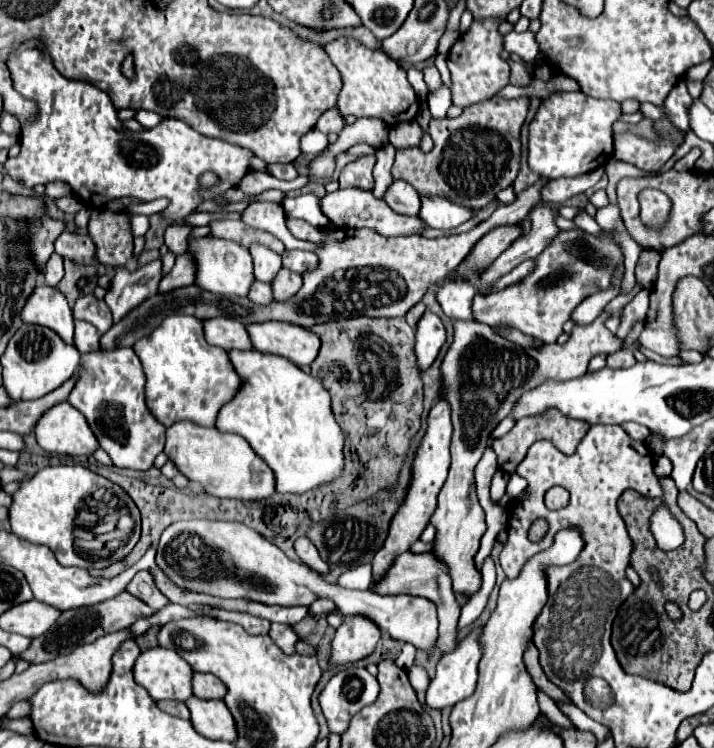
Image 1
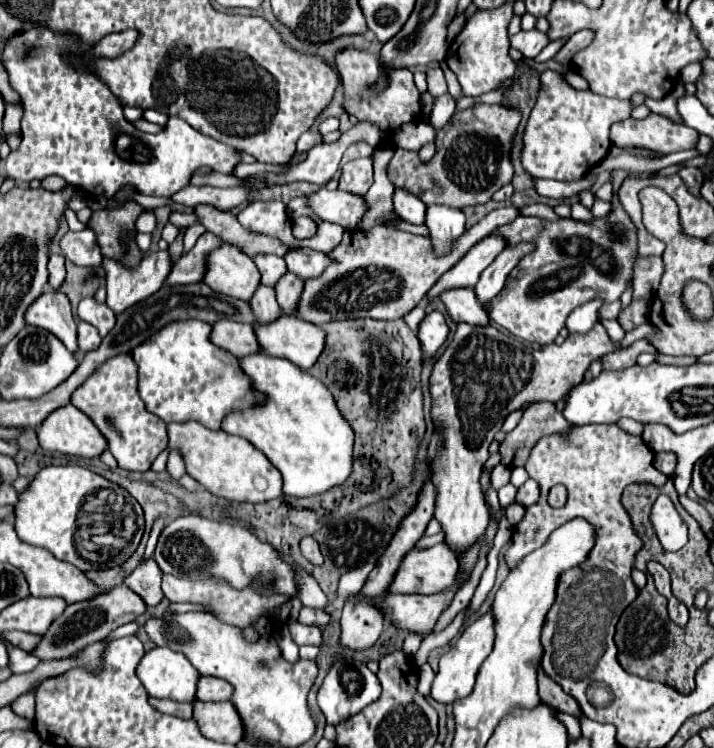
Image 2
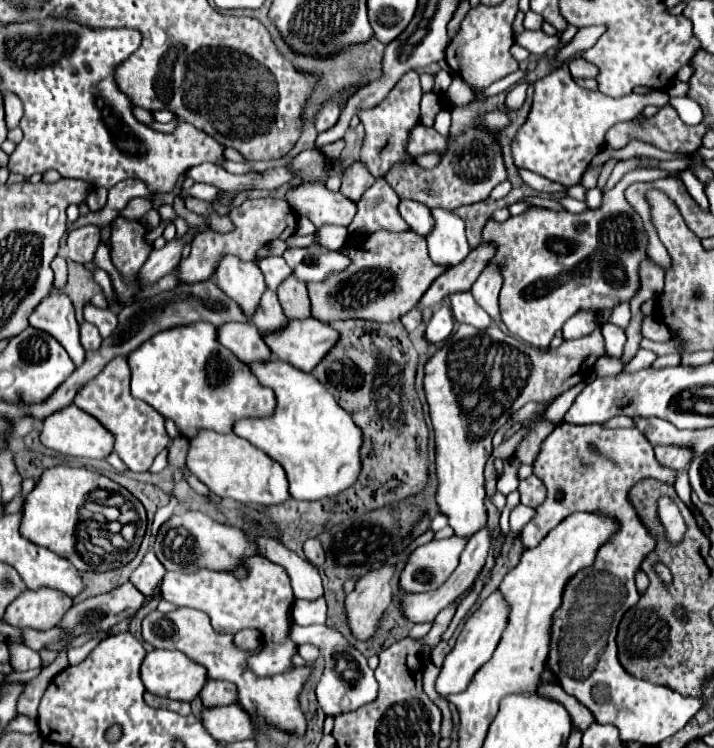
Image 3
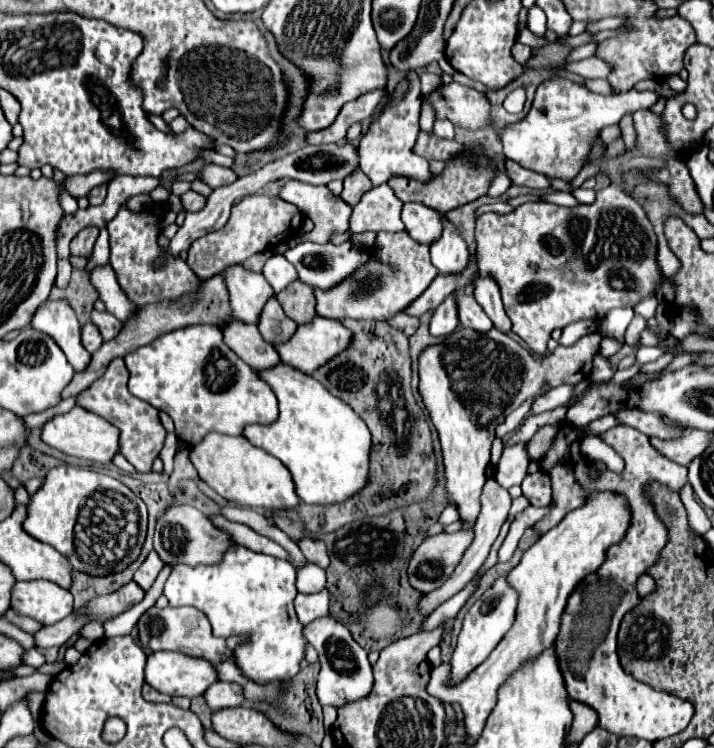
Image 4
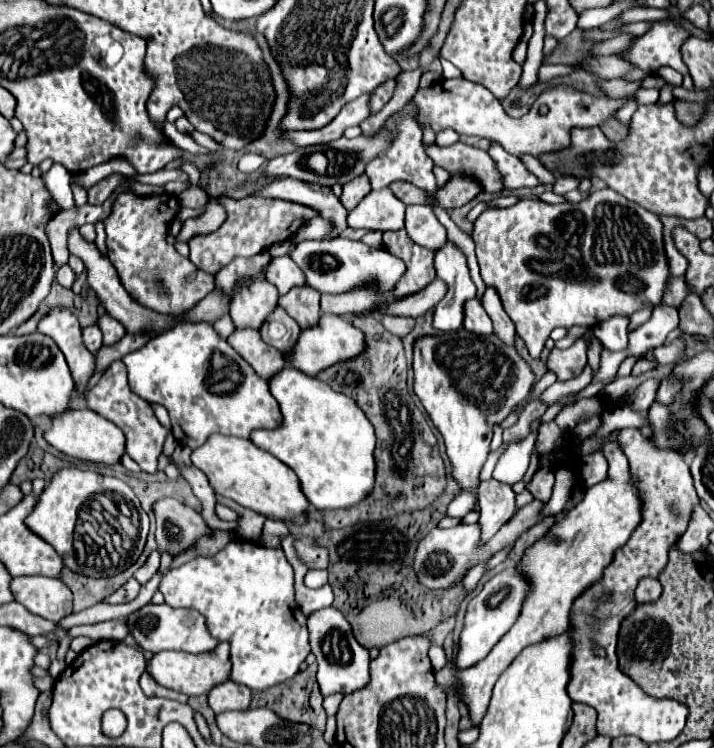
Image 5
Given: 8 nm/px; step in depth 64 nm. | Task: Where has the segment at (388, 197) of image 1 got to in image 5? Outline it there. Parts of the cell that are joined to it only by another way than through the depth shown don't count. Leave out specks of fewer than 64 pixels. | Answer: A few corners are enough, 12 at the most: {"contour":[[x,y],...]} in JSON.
{"contour":[[406,206],[408,236],[432,252],[446,228],[432,206]]}

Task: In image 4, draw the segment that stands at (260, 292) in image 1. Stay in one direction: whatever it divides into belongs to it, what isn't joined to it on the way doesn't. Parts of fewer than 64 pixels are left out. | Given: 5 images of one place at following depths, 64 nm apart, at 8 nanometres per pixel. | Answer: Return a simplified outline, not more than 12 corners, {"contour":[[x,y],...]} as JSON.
{"contour":[[276,296],[266,302],[256,326],[268,344],[288,340],[296,322]]}

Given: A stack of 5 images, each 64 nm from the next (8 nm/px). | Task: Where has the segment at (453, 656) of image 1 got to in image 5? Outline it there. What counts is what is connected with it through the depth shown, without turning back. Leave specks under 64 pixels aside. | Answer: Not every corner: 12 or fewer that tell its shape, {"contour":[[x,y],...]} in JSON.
{"contour":[[508,568],[470,600],[458,670],[488,656],[528,592]]}

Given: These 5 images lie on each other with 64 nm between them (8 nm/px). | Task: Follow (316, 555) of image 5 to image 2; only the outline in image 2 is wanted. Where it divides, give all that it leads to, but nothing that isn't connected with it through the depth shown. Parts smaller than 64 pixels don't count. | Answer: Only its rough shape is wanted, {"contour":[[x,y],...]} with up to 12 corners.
{"contour":[[312,536],[300,540],[300,552],[314,566],[322,566],[316,540]]}

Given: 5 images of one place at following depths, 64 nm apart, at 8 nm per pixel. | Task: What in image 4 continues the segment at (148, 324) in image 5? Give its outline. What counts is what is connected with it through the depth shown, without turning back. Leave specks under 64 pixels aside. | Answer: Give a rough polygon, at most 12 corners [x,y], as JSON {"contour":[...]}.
{"contour":[[110,266],[90,272],[106,310],[124,322],[134,312]]}

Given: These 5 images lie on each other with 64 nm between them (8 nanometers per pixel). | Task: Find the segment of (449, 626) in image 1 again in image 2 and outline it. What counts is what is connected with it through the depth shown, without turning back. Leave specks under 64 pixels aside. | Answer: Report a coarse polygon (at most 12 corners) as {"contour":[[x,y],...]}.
{"contour":[[444,542],[410,550],[388,592],[438,594],[456,554]]}

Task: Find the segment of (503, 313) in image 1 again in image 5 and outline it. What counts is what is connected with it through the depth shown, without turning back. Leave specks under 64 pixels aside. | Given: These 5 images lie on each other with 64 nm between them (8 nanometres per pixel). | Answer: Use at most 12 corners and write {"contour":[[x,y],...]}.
{"contour":[[612,188],[474,222],[540,358],[558,326],[658,306],[662,222]]}

